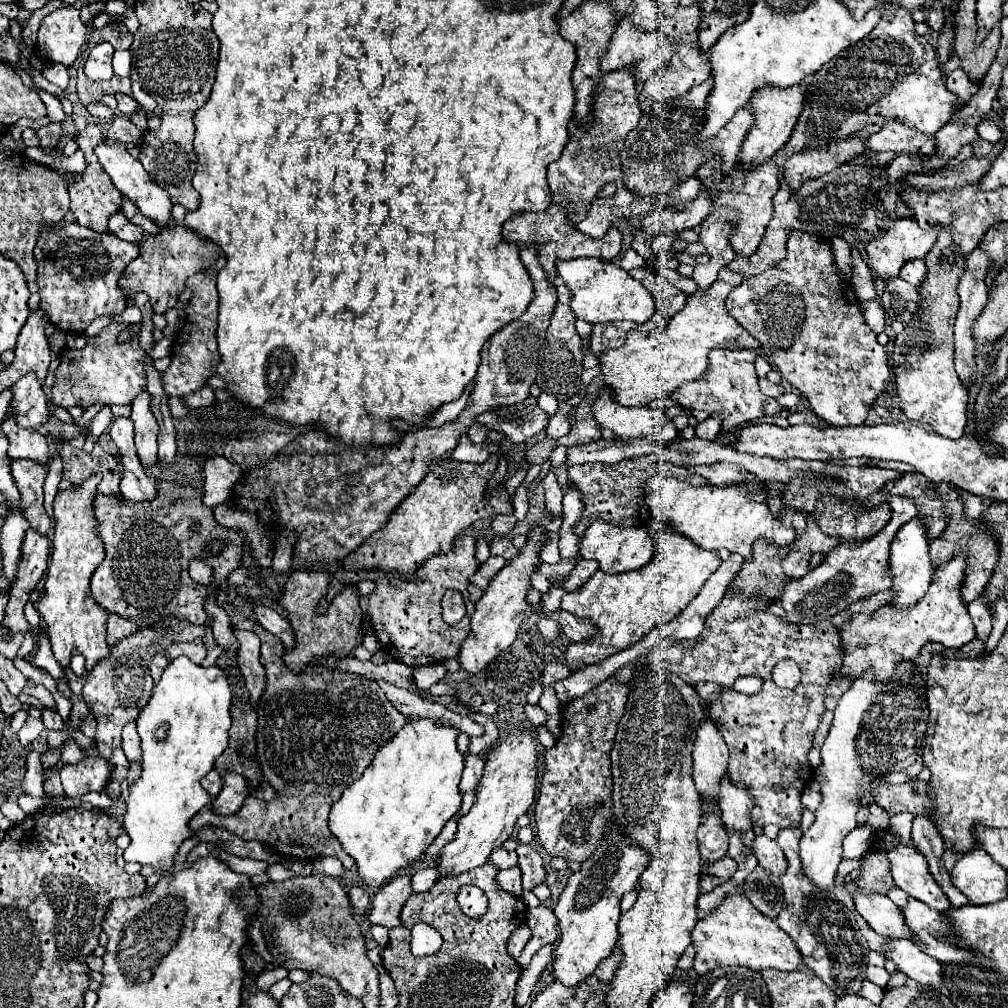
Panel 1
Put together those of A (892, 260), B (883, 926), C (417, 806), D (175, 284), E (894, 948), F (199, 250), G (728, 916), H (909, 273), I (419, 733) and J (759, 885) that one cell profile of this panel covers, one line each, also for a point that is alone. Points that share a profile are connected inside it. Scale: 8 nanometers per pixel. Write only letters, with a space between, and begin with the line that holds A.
A
B
C I
D F
E
G
H
J

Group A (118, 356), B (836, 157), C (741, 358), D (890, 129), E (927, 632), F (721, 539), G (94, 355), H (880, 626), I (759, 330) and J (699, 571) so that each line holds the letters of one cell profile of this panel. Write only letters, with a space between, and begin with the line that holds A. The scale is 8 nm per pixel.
A G
B
C
D
E H
F
I
J

